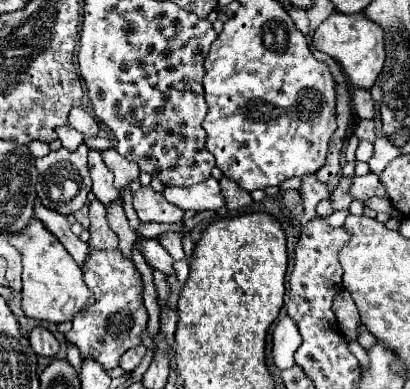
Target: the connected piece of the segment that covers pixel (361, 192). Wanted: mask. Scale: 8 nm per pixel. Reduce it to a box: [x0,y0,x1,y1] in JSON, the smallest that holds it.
[352,174,386,200]

